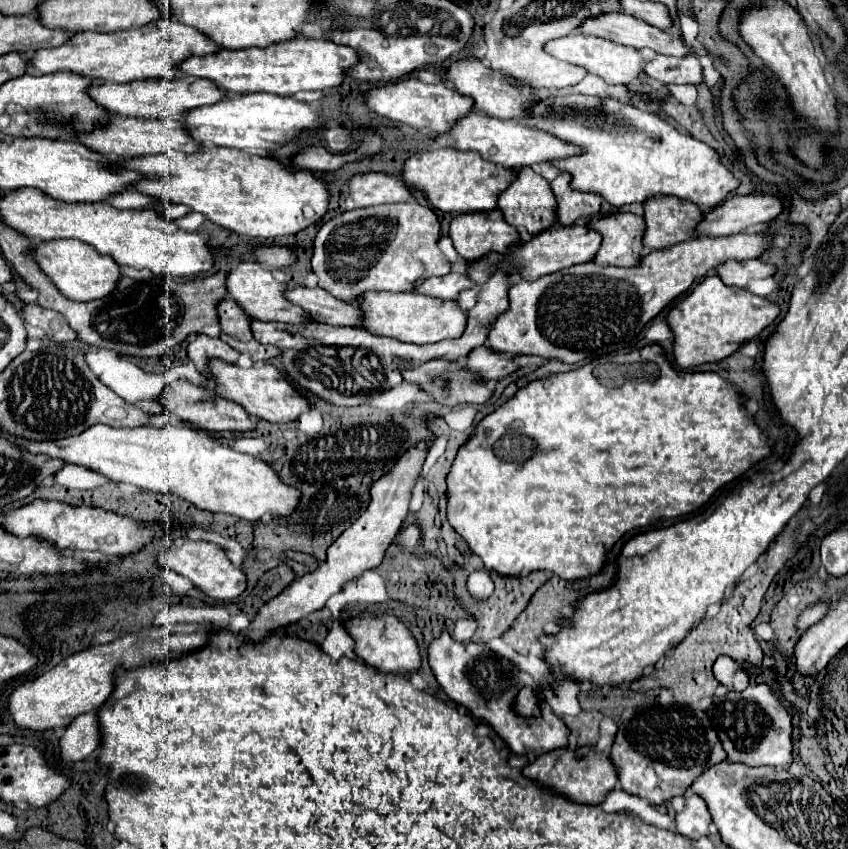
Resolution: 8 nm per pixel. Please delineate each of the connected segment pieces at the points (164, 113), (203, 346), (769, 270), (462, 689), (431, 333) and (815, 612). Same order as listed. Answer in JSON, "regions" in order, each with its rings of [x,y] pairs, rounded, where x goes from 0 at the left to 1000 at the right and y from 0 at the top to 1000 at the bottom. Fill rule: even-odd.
{"regions":[[[[215,88],[205,95],[191,95],[191,93],[172,93],[172,95],[158,95],[149,100],[139,98],[113,98],[106,102],[104,112],[134,135],[144,138],[170,138],[170,140],[215,140],[219,131],[233,128],[241,124],[252,124],[267,114],[267,110],[250,95],[229,91],[229,88]]],[[[231,395],[229,402],[222,404],[222,420],[236,437],[236,442],[250,446],[250,437],[245,432],[248,423],[262,423],[264,428],[278,428],[281,425],[281,413],[274,411],[269,404],[264,404],[257,397],[245,397],[245,395]]],[[[894,305],[877,307],[877,310],[863,307],[863,310],[854,312],[854,314],[847,314],[844,322],[849,324],[849,329],[851,329],[856,336],[880,340],[887,329],[910,326],[910,324],[915,322],[915,314],[913,314],[913,312],[906,312],[906,310],[899,310],[899,307],[894,307]]],[[[521,746],[514,750],[507,762],[505,762],[505,779],[507,786],[526,814],[526,819],[552,833],[559,845],[571,847],[573,852],[580,854],[580,859],[601,878],[601,882],[611,889],[642,889],[646,885],[660,882],[670,878],[670,856],[660,845],[651,840],[651,833],[639,823],[637,826],[637,842],[634,845],[616,845],[608,842],[606,828],[608,819],[616,809],[627,809],[632,812],[632,802],[613,790],[604,779],[571,764],[568,760],[561,757],[535,757],[531,746]]],[[[439,343],[425,352],[422,362],[429,366],[429,380],[434,380],[434,390],[453,397],[462,397],[476,404],[517,404],[521,399],[542,397],[550,388],[550,366],[542,364],[538,355],[526,355],[507,347],[493,345],[448,345]]],[[[958,713],[958,715],[953,715],[946,724],[943,724],[943,729],[941,729],[941,743],[950,743],[955,736],[960,736],[960,734],[965,734],[969,727],[972,727],[972,720],[976,717],[979,713]]]]}

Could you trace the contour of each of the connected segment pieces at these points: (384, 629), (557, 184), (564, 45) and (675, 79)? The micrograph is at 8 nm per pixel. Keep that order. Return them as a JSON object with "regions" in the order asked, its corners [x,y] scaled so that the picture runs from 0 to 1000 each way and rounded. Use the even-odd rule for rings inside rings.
{"regions":[[[[429,722],[427,727],[420,727],[408,734],[408,743],[420,757],[420,771],[427,776],[432,783],[446,788],[448,793],[467,793],[467,795],[481,795],[486,790],[495,788],[495,767],[491,760],[491,753],[486,746],[479,741],[479,736],[462,727],[462,724],[448,724],[439,727]]],[[[663,204],[658,206],[649,218],[651,225],[660,239],[658,244],[658,258],[665,265],[675,265],[679,260],[693,258],[698,253],[708,251],[708,241],[710,241],[710,232],[703,227],[693,227],[693,225],[682,225],[672,220],[672,204]]],[[[670,41],[663,46],[653,46],[651,51],[646,51],[646,62],[656,65],[656,69],[670,72],[670,74],[679,74],[684,79],[693,79],[693,86],[703,86],[708,88],[715,98],[719,100],[743,100],[748,93],[752,93],[752,88],[757,86],[757,77],[759,77],[759,67],[755,65],[752,58],[710,46],[710,44],[700,44],[700,41]]],[[[776,65],[774,69],[764,72],[759,77],[759,84],[783,98],[783,100],[792,100],[792,98],[814,98],[814,100],[825,100],[830,95],[828,88],[828,79],[825,72],[821,67],[811,67],[811,69],[792,69],[792,67],[781,67]]]]}

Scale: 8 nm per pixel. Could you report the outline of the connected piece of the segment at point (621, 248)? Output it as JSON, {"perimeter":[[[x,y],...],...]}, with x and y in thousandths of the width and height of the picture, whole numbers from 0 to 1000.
{"perimeter":[[[729,249],[724,253],[703,258],[696,263],[712,277],[710,291],[703,300],[708,312],[729,312],[729,314],[750,314],[757,305],[757,279],[762,272],[759,256]]]}

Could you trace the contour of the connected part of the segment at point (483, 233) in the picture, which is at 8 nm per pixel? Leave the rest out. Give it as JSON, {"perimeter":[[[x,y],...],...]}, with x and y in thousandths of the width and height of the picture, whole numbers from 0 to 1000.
{"perimeter":[[[590,246],[547,251],[533,258],[531,279],[542,303],[559,310],[578,298],[594,300],[601,289],[613,286],[608,267],[594,260]]]}

